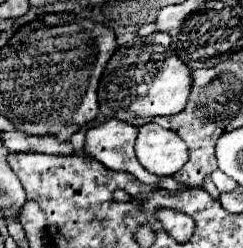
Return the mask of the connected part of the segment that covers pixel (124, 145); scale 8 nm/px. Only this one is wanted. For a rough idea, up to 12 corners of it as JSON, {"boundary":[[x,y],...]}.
{"boundary":[[108,119],[88,129],[84,151],[114,171],[146,185],[144,171],[134,153],[138,127]]}

